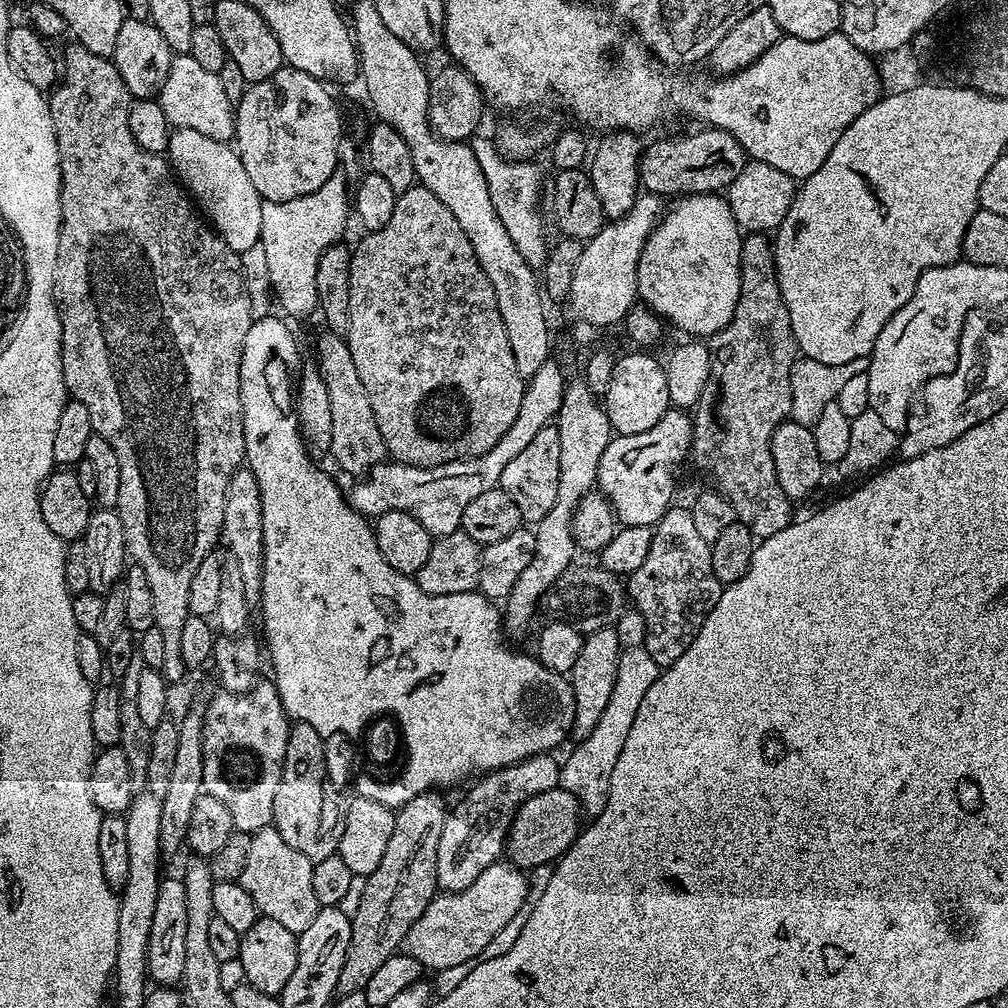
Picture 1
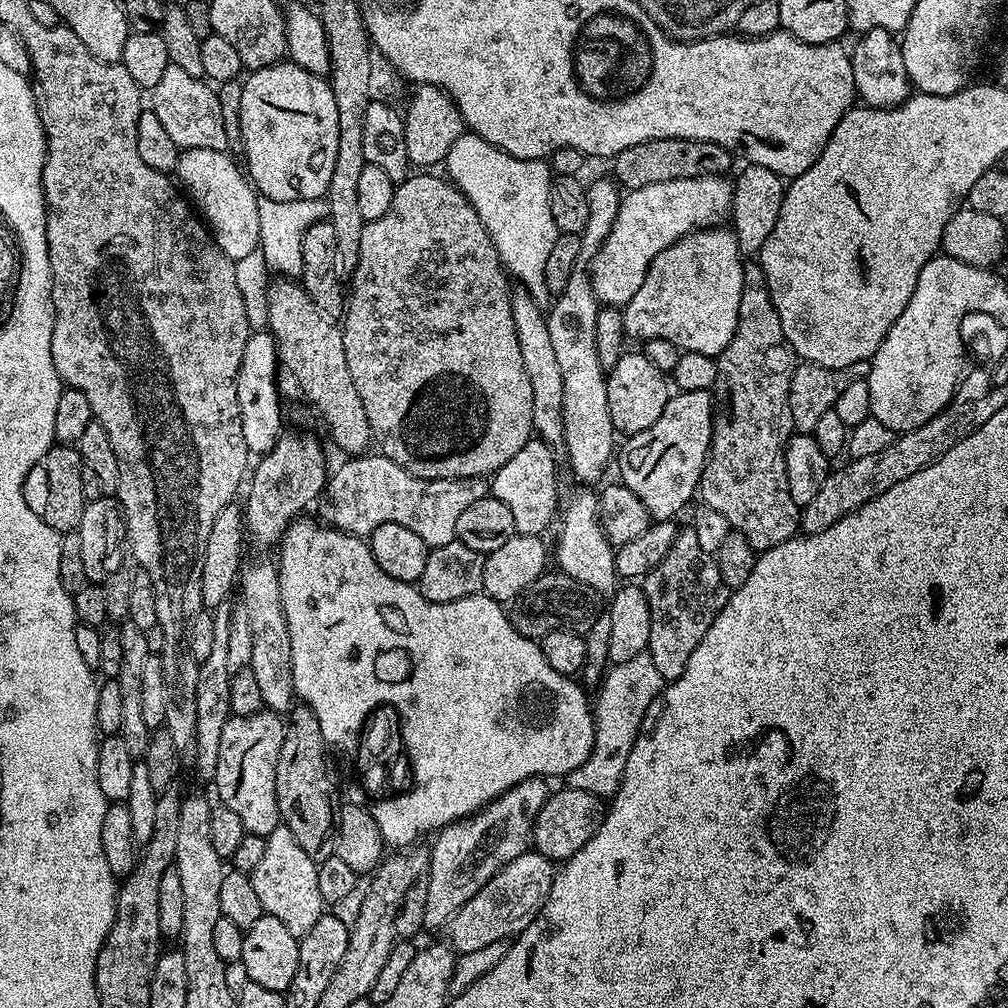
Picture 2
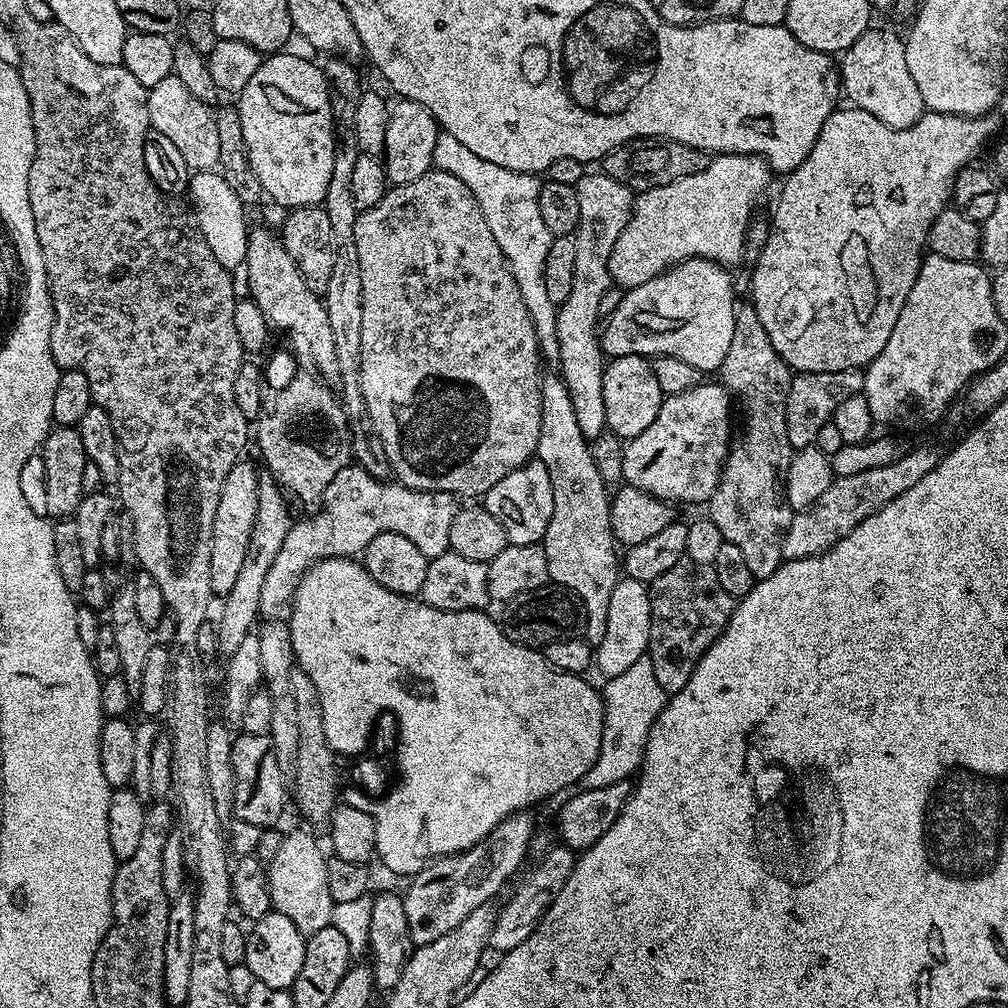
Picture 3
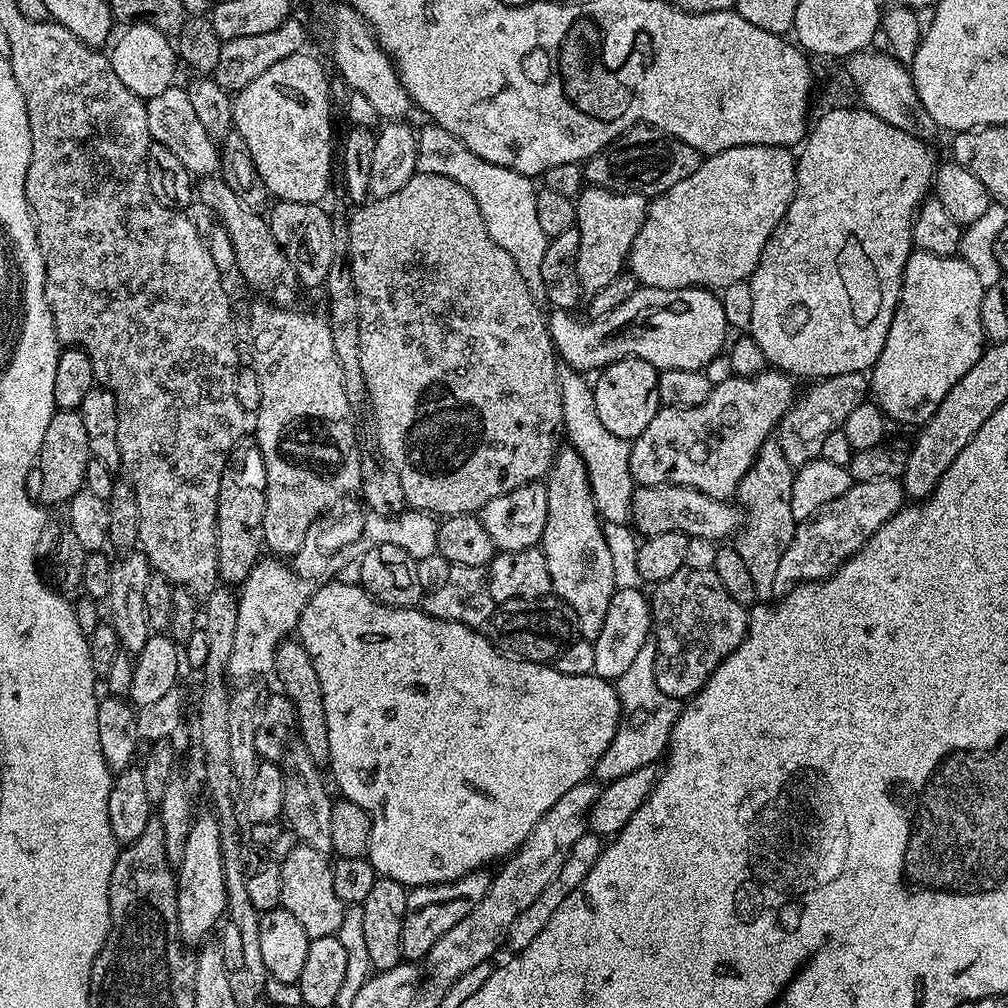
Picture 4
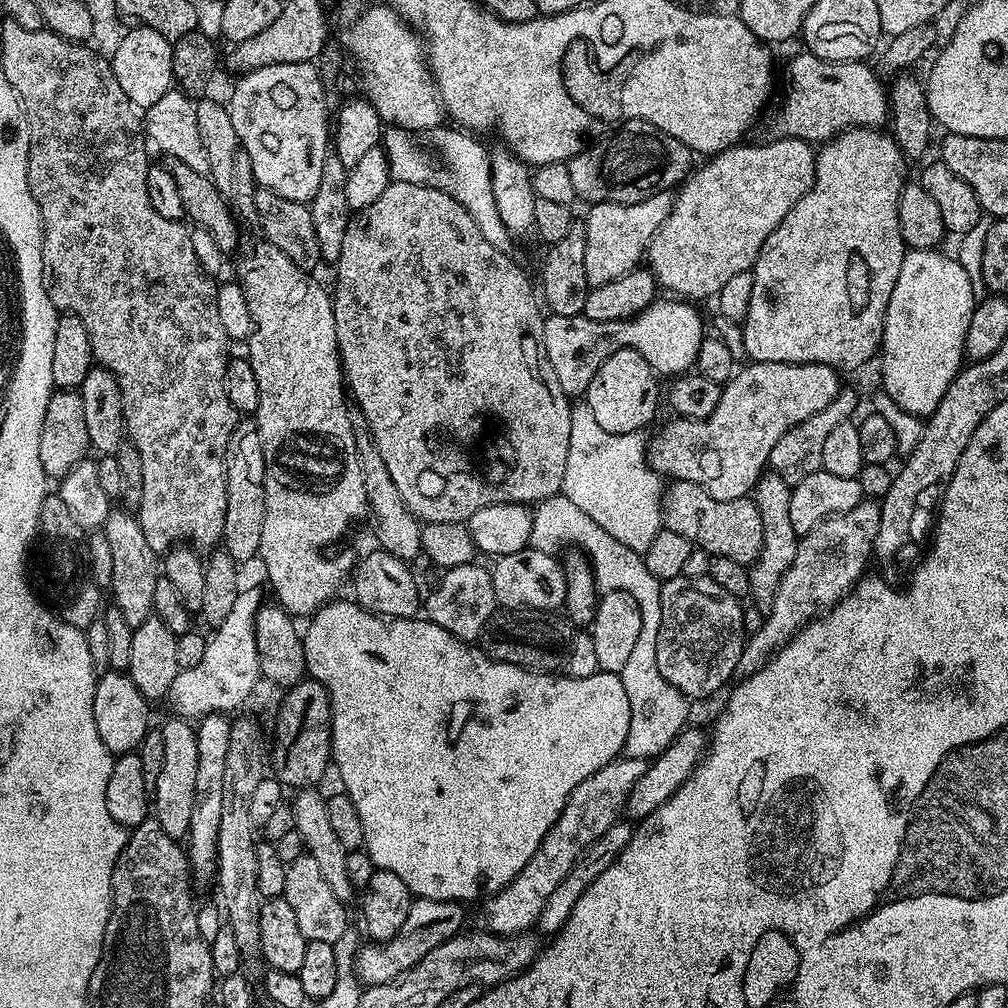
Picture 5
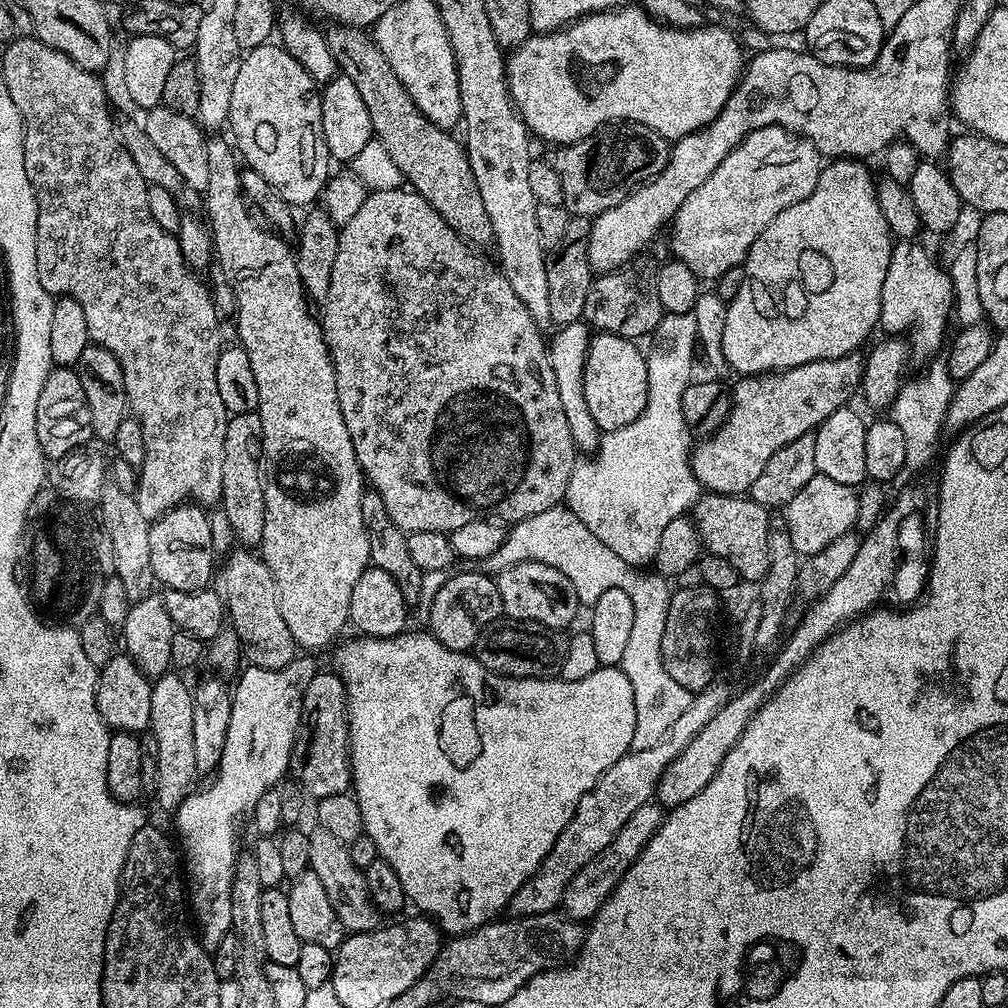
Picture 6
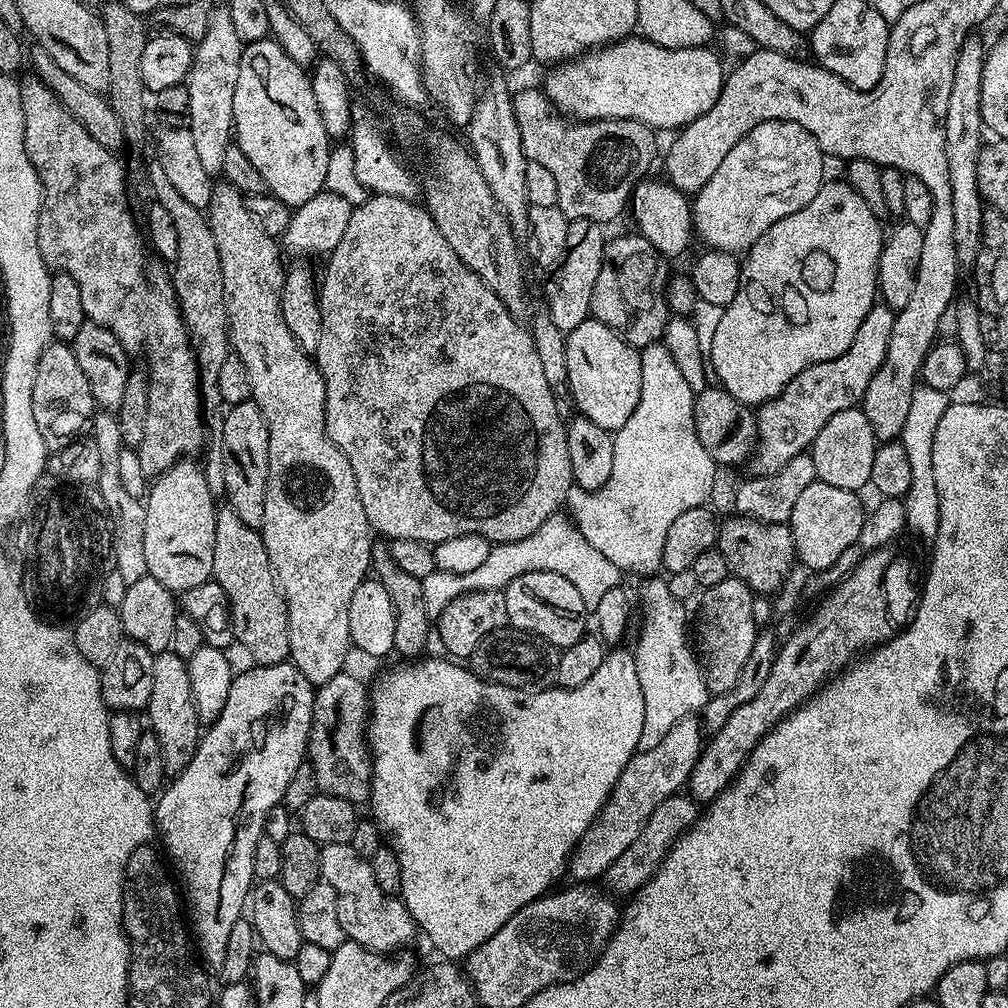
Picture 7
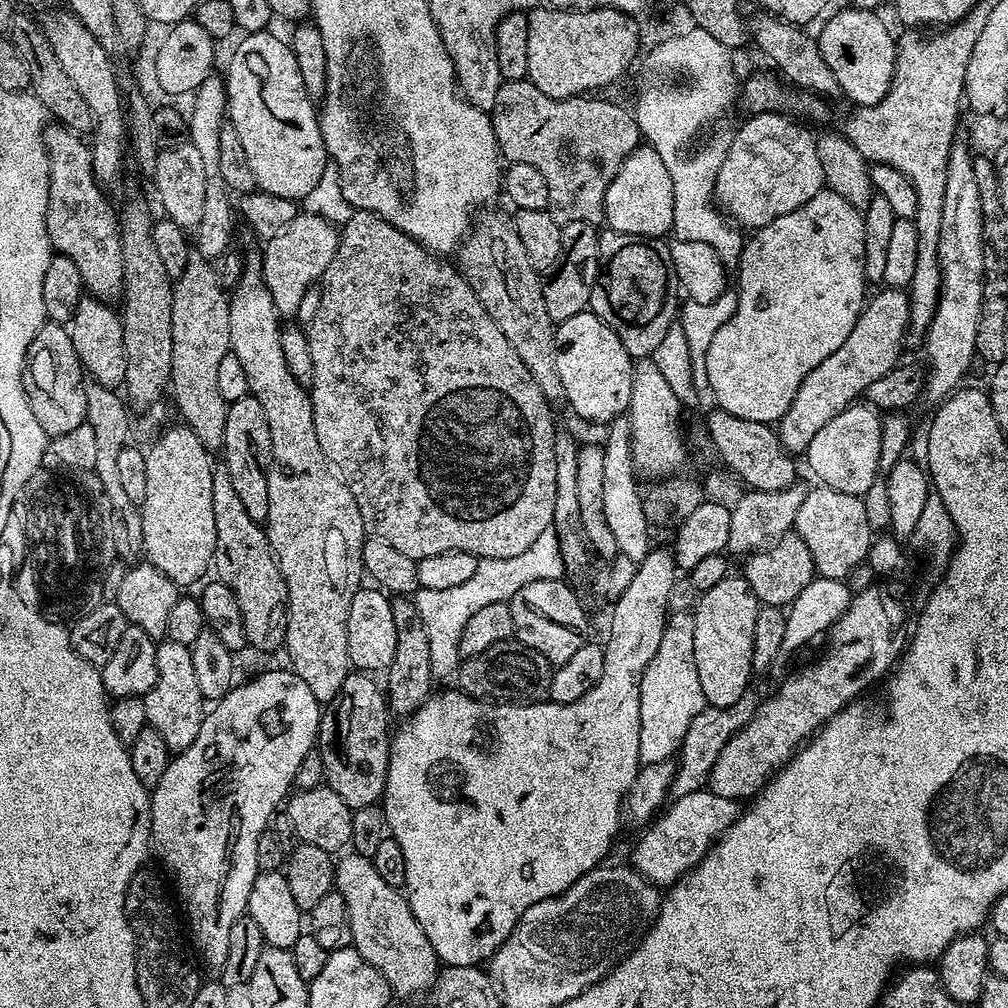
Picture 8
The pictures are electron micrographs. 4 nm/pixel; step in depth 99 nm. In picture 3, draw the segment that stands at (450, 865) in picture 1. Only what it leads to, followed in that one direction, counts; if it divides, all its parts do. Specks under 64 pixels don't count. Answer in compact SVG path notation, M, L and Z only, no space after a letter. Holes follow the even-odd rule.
M525 810L515 812L513 816L508 816L482 842L478 842L473 848L468 848L464 852L456 852L453 856L442 856L433 859L425 864L424 868L407 881L408 889L402 892L404 897L404 909L406 910L406 922L410 926L410 938L413 945L419 946L434 942L434 938L442 938L442 934L447 934L449 930L454 930L458 922L470 918L478 906L492 902L492 899L504 888L504 883L515 874L520 863L530 854L532 847L532 837L537 835L536 820L532 817L531 811Z

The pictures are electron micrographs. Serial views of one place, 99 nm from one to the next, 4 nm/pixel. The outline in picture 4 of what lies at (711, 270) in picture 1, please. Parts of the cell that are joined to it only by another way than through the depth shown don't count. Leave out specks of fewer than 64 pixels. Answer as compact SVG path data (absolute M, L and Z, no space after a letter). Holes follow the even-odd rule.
M640 286L630 298L626 298L626 302L622 302L622 306L610 310L605 316L589 319L589 324L575 320L572 317L575 315L568 310L549 311L546 316L548 333L557 357L576 372L588 374L591 368L599 370L628 356L642 358L657 370L704 370L720 351L725 351L724 339L728 336L728 316L724 313L723 302L716 296L719 295L707 286L674 290Z

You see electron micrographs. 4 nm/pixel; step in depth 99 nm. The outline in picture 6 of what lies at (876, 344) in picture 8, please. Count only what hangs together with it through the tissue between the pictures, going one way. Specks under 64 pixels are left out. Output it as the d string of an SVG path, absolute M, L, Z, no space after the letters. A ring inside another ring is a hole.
M854 351L848 356L842 358L834 358L833 360L815 360L814 362L806 362L797 368L786 368L783 372L770 372L763 376L745 376L737 379L735 388L731 389L732 409L728 411L728 421L724 423L716 433L709 438L699 441L692 449L692 469L698 478L700 484L707 489L708 492L720 492L723 496L738 496L747 493L754 486L754 482L758 478L758 474L762 474L762 469L766 466L766 462L770 462L770 458L774 458L774 454L778 454L778 450L782 450L784 446L790 442L794 442L794 438L802 438L802 434L807 432L815 433L822 422L826 422L826 418L830 418L830 414L834 414L834 410L845 407L849 403L848 400L852 395L860 392L860 380L864 377L864 361L865 357L859 351Z

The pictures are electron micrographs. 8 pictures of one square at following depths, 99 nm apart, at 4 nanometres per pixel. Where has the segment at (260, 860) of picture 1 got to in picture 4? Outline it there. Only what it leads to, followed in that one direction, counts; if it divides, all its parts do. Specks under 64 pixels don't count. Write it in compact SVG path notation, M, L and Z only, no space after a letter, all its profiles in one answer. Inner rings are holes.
M297 843L294 850L280 865L282 874L282 898L280 907L290 910L294 919L306 930L309 940L334 936L342 926L345 904L334 894L334 882L330 879L332 865L329 857L310 846Z

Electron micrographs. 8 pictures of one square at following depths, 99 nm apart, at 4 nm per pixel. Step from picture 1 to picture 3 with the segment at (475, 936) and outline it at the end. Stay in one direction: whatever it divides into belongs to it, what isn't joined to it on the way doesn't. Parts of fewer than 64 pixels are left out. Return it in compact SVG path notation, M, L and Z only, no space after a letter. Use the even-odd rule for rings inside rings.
M567 846L559 847L549 847L543 853L544 861L533 866L532 873L525 878L524 884L517 886L516 893L505 902L500 916L498 912L495 917L488 942L500 953L508 952L514 946L519 946L521 942L526 942L526 938L530 938L530 934L546 914L546 910L554 902L554 898L558 898L558 890L562 890L562 886L566 886L566 878L570 878L570 870L574 870L578 856L573 849Z

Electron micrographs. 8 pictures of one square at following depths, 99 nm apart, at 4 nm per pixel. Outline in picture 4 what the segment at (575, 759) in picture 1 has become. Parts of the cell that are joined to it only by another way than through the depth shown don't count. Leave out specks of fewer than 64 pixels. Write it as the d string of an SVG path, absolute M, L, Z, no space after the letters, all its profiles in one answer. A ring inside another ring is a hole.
M649 638L635 655L634 662L614 683L620 699L618 730L602 758L598 758L595 779L600 782L626 778L642 766L656 764L665 755L674 722L680 717L681 701L664 694L655 681L656 641Z

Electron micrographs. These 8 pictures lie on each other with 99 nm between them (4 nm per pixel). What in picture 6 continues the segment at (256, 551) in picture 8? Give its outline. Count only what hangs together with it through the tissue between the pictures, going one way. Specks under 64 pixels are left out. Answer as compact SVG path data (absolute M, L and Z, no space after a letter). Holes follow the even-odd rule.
M232 550L228 552L224 564L224 588L222 595L226 605L226 616L230 621L231 631L240 639L240 650L243 659L253 668L278 670L284 668L290 661L297 659L298 645L294 642L294 634L282 619L282 610L276 593L276 583L266 562L255 551Z

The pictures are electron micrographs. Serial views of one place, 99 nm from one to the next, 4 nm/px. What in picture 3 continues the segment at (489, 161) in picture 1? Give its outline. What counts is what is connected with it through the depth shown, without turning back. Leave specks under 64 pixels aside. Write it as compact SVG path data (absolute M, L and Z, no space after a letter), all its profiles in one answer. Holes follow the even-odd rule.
M441 131L434 146L432 163L439 171L462 178L462 182L470 186L474 198L478 198L486 226L490 226L494 242L498 242L504 259L508 261L514 282L518 282L522 302L526 302L526 311L530 313L530 322L534 322L541 357L545 361L559 361L558 305L550 302L546 295L546 253L554 237L550 230L546 230L546 222L542 222L542 210L538 210L541 181L533 173L506 170L506 166L494 166L494 162L486 162L486 158L478 158L478 154L473 154L467 146L458 142L458 138L454 138L454 134L446 131Z

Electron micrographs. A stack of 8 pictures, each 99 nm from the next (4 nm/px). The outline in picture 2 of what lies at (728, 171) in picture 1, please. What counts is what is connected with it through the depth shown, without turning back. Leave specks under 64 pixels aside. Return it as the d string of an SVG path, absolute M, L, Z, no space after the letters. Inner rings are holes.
M647 140L622 150L611 161L617 185L631 190L642 186L654 186L654 182L670 182L678 178L702 178L703 176L729 175L734 157L722 146L701 140Z

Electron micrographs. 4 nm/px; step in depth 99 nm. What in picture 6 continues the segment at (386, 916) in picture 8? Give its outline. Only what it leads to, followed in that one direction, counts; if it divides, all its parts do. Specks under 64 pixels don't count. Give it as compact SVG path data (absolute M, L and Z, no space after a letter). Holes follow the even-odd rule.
M318 826L308 832L308 837L310 838L310 870L318 874L327 896L330 897L330 906L334 906L334 914L337 914L345 931L371 932L379 927L380 913L370 898L370 890L366 890L364 869L354 866L348 845L338 842L334 834L326 834L326 830Z

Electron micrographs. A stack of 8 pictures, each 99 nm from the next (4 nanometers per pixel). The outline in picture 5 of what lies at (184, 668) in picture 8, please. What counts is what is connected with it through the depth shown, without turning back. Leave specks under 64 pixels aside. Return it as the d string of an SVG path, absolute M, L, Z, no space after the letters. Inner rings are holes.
M171 718L159 725L162 734L162 771L158 774L158 786L150 793L154 819L170 838L183 841L190 830L190 814L194 814L194 782L198 779L198 738L196 729L183 718Z

